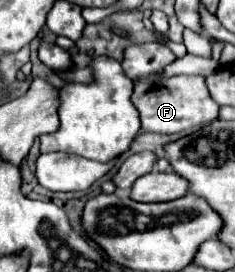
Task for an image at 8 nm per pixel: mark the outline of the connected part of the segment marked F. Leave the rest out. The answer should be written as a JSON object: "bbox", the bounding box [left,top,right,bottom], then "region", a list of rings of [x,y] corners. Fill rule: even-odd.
{"bbox":[123,43,219,133],"region":[[[133,43],[123,53],[123,71],[135,85],[131,101],[141,115],[141,129],[147,133],[179,133],[217,119],[219,105],[211,99],[203,75],[163,77],[163,69],[173,61],[175,55],[161,43]]]}

